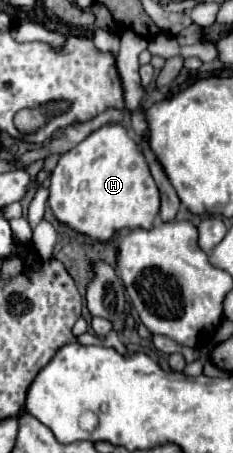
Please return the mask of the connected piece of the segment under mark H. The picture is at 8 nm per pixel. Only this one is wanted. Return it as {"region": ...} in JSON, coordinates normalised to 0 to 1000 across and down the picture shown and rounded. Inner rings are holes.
{"region":[[[459,274],[262,344],[210,393],[210,459],[253,494],[468,534],[519,508],[665,499],[682,419],[588,313],[519,274]]]}

